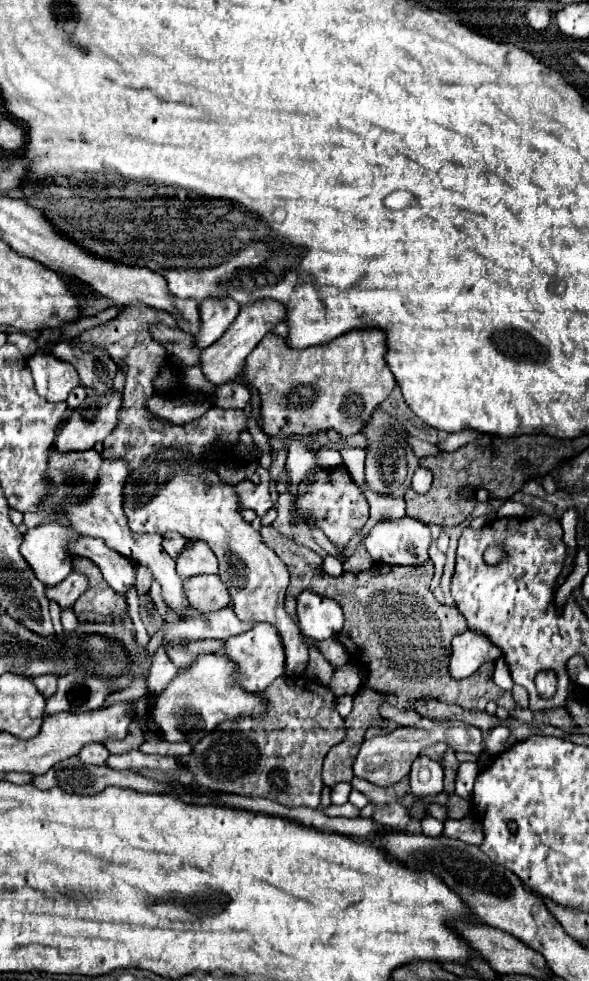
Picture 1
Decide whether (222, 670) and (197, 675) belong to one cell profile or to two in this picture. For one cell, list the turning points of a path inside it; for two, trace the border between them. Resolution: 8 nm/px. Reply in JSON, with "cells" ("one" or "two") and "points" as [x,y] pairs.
{"cells":"one","points":[[209,670]]}

